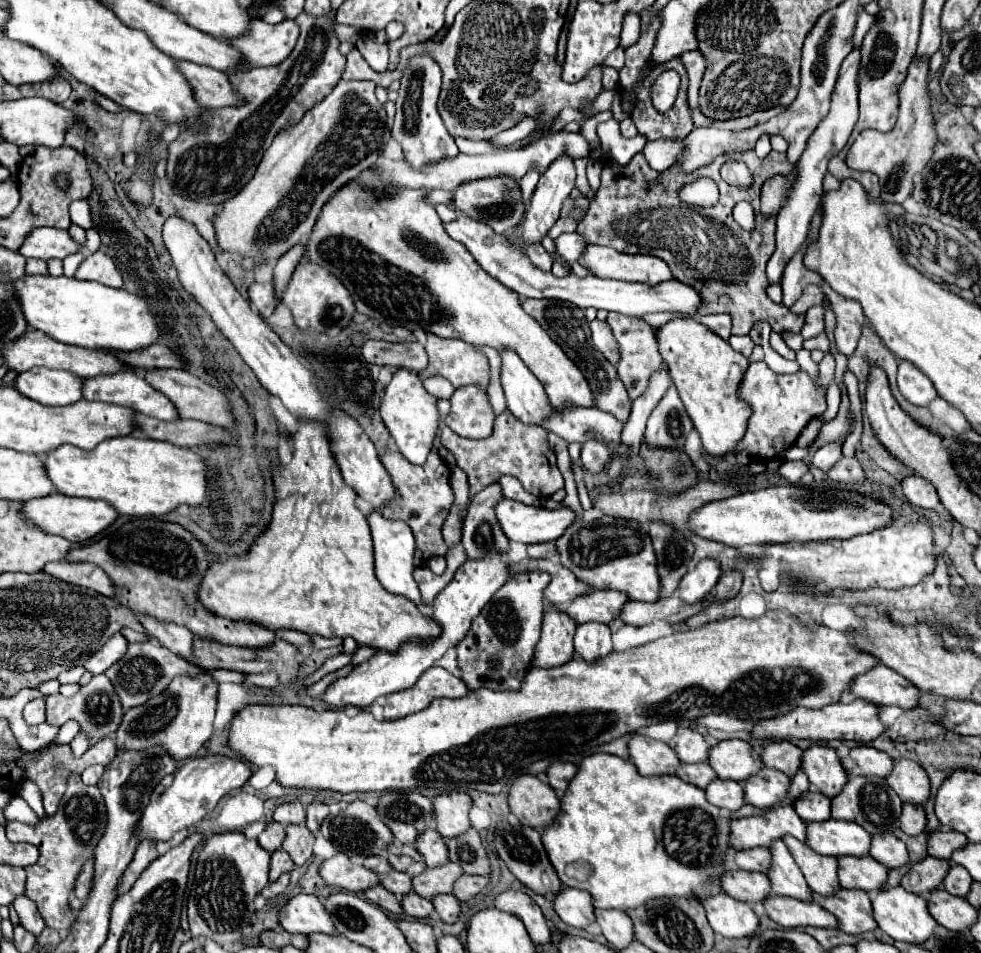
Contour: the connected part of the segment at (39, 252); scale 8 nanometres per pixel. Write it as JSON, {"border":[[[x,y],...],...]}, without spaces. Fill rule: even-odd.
{"border":[[[50,227],[44,229],[34,229],[18,249],[24,257],[34,257],[34,259],[64,259],[82,247],[72,241],[68,231],[56,231]]]}

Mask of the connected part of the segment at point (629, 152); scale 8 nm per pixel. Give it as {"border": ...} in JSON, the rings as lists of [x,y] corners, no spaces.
{"border":[[[610,119],[606,123],[598,123],[596,133],[600,137],[604,153],[610,153],[610,159],[616,161],[618,165],[628,165],[628,161],[644,149],[642,135],[636,135],[632,139],[624,139],[620,135],[620,127],[614,119]]]}

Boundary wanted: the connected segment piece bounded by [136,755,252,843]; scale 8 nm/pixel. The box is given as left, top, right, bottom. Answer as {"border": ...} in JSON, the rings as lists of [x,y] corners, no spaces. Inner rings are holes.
{"border":[[[208,755],[190,759],[176,775],[174,783],[156,799],[148,803],[144,815],[136,827],[136,835],[140,839],[150,839],[154,843],[170,841],[178,831],[196,825],[208,815],[218,801],[228,795],[232,789],[240,789],[252,775],[252,765],[244,759],[232,759],[226,755]]]}

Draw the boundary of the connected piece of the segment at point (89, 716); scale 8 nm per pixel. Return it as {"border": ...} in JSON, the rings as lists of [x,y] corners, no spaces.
{"border":[[[96,675],[92,677],[86,685],[80,687],[80,691],[72,697],[64,697],[60,693],[56,695],[48,695],[46,697],[46,723],[50,725],[56,725],[56,727],[62,727],[66,721],[74,719],[80,723],[80,731],[88,737],[90,745],[102,741],[104,737],[110,737],[114,739],[116,735],[116,729],[120,727],[122,723],[122,717],[124,717],[124,709],[122,709],[122,703],[120,703],[120,697],[116,695],[114,691],[114,685],[112,681],[106,677],[106,675]]]}

